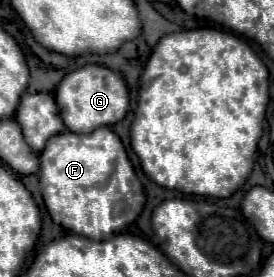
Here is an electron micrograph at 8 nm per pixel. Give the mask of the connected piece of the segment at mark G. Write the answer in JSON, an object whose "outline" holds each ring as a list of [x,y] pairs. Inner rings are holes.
{"outline":[[[86,64],[62,78],[56,92],[56,104],[60,106],[62,120],[70,132],[92,132],[98,126],[112,126],[126,116],[128,88],[120,74],[102,64]]]}

